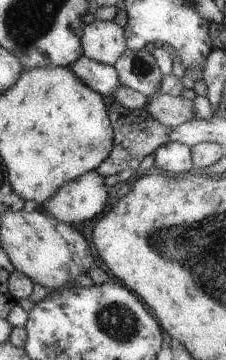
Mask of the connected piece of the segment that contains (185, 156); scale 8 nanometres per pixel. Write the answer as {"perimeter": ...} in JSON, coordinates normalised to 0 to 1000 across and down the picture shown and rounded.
{"perimeter":[[[748,394],[681,419],[677,472],[748,489],[858,475],[845,408],[801,394]]]}

